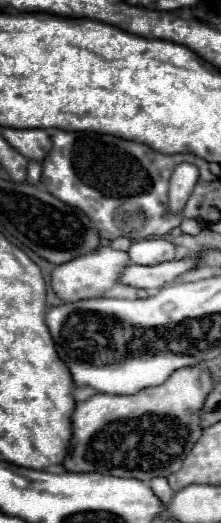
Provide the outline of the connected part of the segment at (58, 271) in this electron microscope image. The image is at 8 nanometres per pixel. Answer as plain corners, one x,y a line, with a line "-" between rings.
101,246
89,254
77,256
65,264
53,266
51,272
51,288
53,292
63,300
63,302
75,302
75,300
83,300
83,298
95,298
101,296
101,292
109,290
111,286
117,284
119,272
129,264
129,256
127,252
119,252
113,250
109,246

